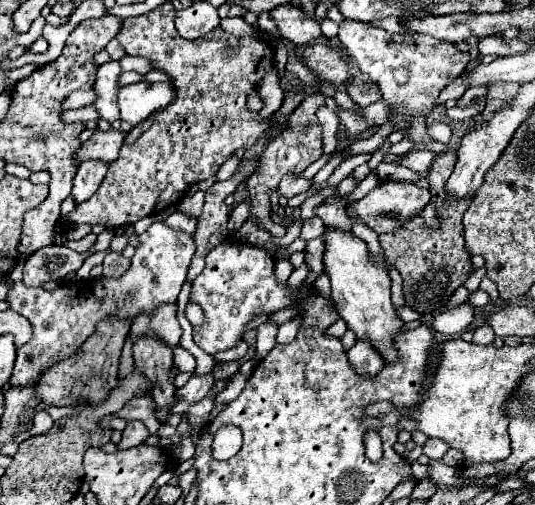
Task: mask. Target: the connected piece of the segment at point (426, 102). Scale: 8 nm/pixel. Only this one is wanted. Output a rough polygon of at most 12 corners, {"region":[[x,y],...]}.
{"region":[[344,19],[338,39],[406,137],[470,59],[434,37]]}

